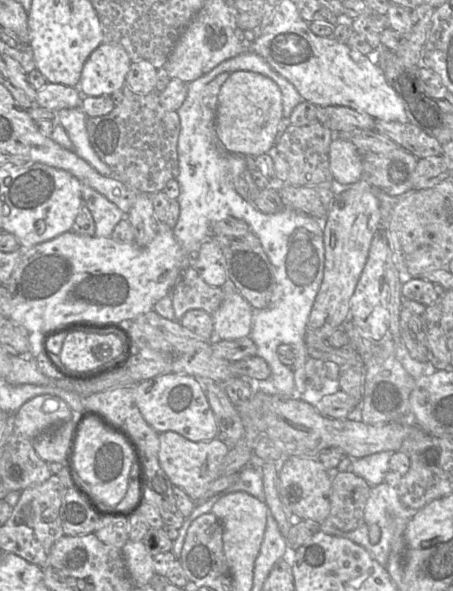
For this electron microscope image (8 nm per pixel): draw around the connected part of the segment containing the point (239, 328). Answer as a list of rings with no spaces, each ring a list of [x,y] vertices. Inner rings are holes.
[[[228,278],[221,287],[224,299],[211,314],[215,339],[235,340],[249,337],[255,310]]]

